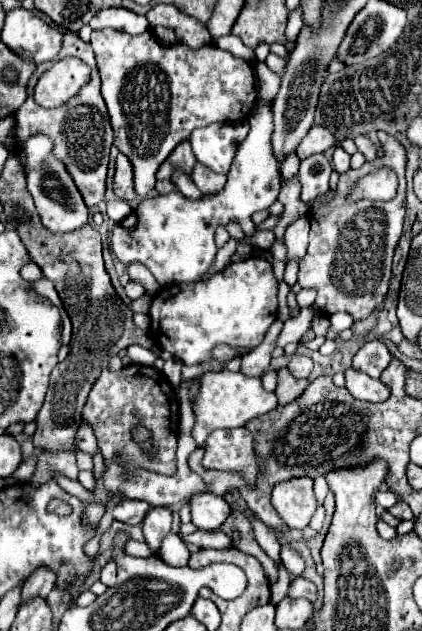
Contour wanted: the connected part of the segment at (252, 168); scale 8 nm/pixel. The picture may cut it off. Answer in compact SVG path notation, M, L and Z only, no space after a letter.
M262 100L256 102L254 110L248 116L250 132L240 144L228 180L222 192L214 196L204 196L202 200L190 200L178 192L166 196L146 198L138 208L118 222L112 230L112 252L124 262L142 262L158 284L182 284L198 282L210 272L216 260L216 242L214 228L218 224L226 226L230 220L239 223L244 235L250 237L257 230L250 216L258 210L268 210L280 192L280 162L274 160L274 150L270 148L272 132L272 108Z

